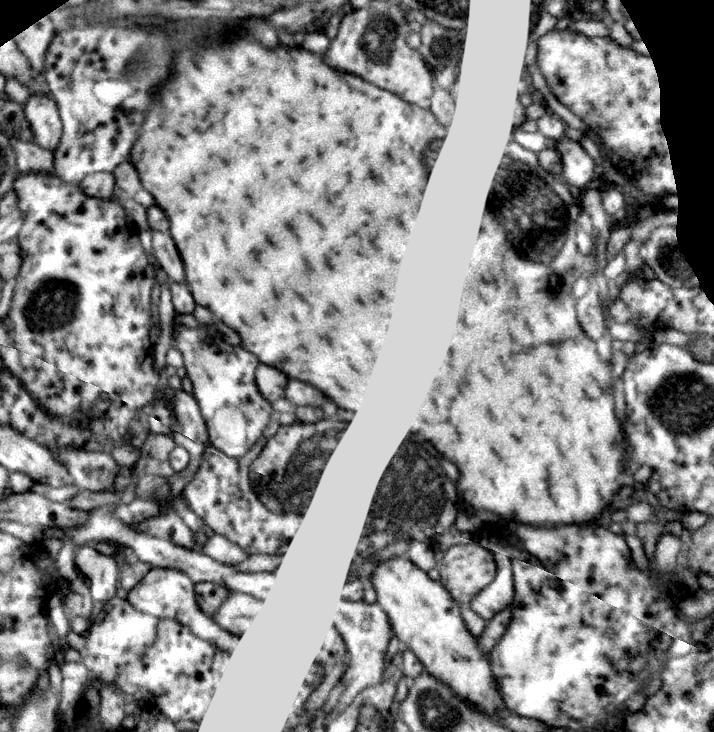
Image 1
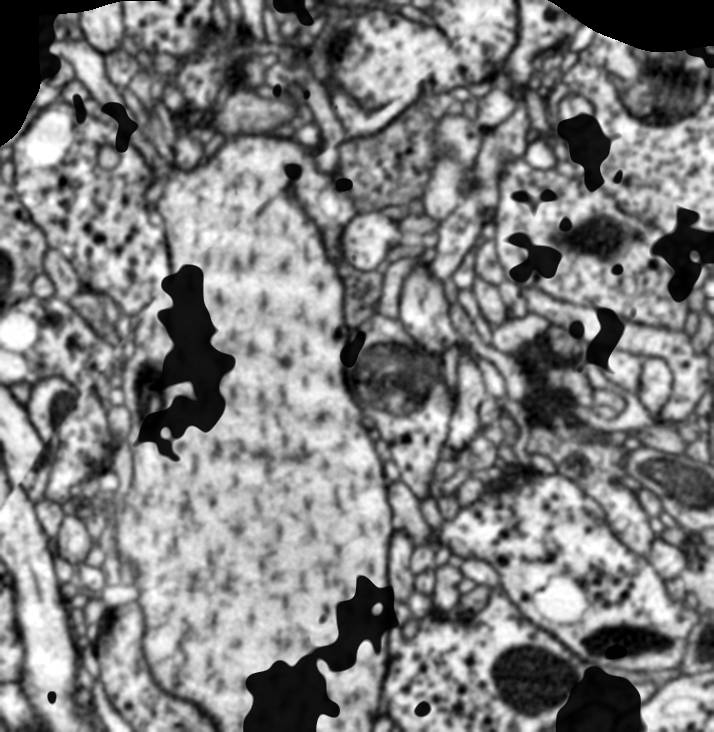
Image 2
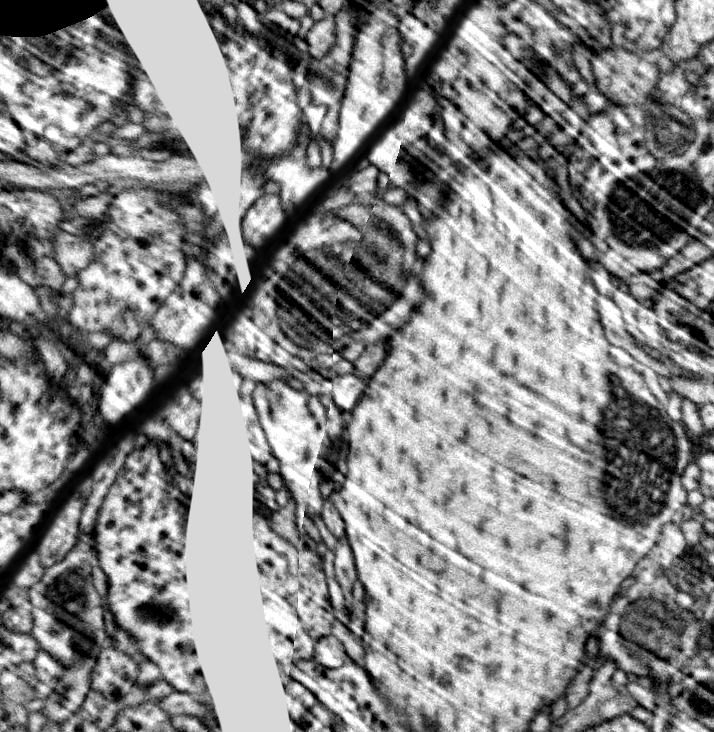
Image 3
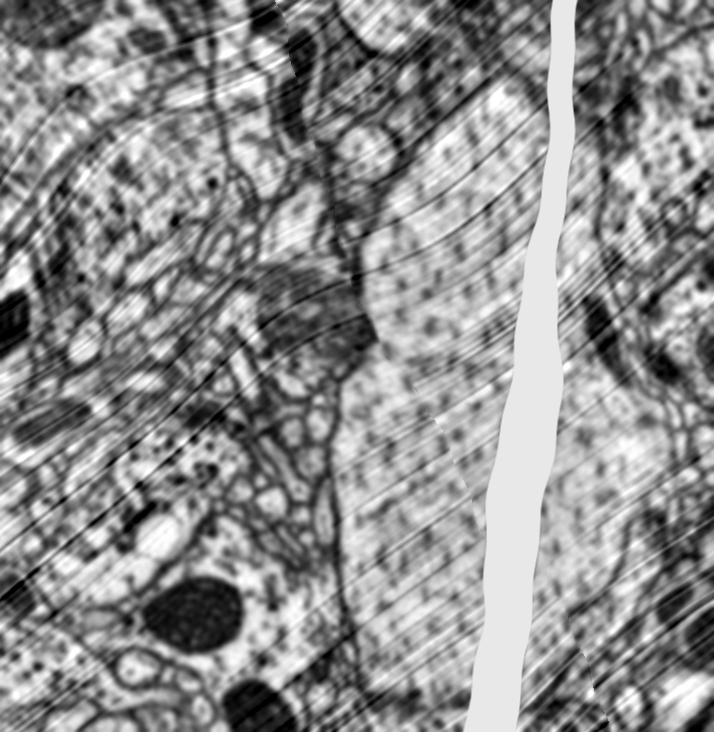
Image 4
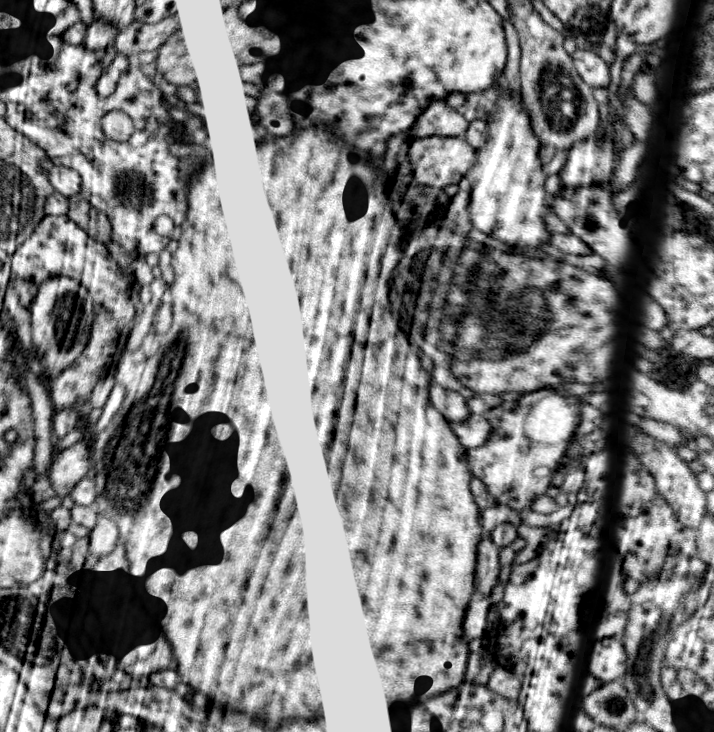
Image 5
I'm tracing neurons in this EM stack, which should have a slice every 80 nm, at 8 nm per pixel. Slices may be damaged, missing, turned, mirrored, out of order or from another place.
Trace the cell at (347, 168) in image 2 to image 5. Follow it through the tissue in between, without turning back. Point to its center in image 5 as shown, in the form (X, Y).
(480, 105)

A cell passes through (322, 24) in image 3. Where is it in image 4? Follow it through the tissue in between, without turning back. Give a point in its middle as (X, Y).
(271, 56)

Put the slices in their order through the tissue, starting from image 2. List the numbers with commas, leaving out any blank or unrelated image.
2, 4, 5, 1, 3

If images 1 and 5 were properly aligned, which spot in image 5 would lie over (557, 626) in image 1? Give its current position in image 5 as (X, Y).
(413, 65)

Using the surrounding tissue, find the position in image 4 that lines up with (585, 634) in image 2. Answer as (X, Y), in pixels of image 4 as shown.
(137, 572)

